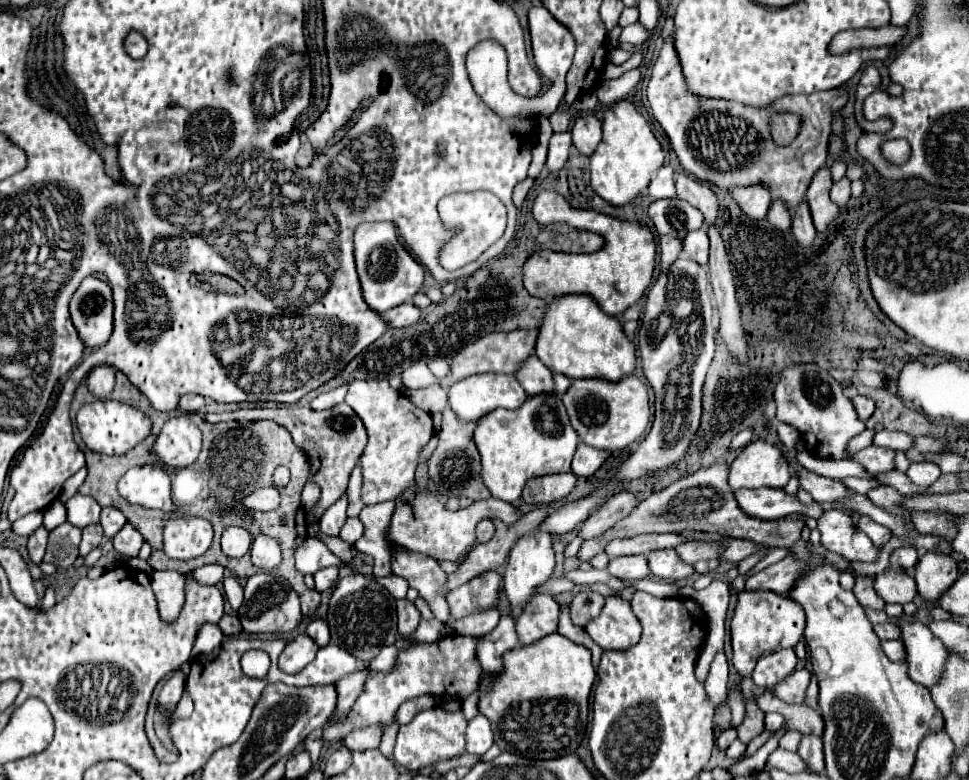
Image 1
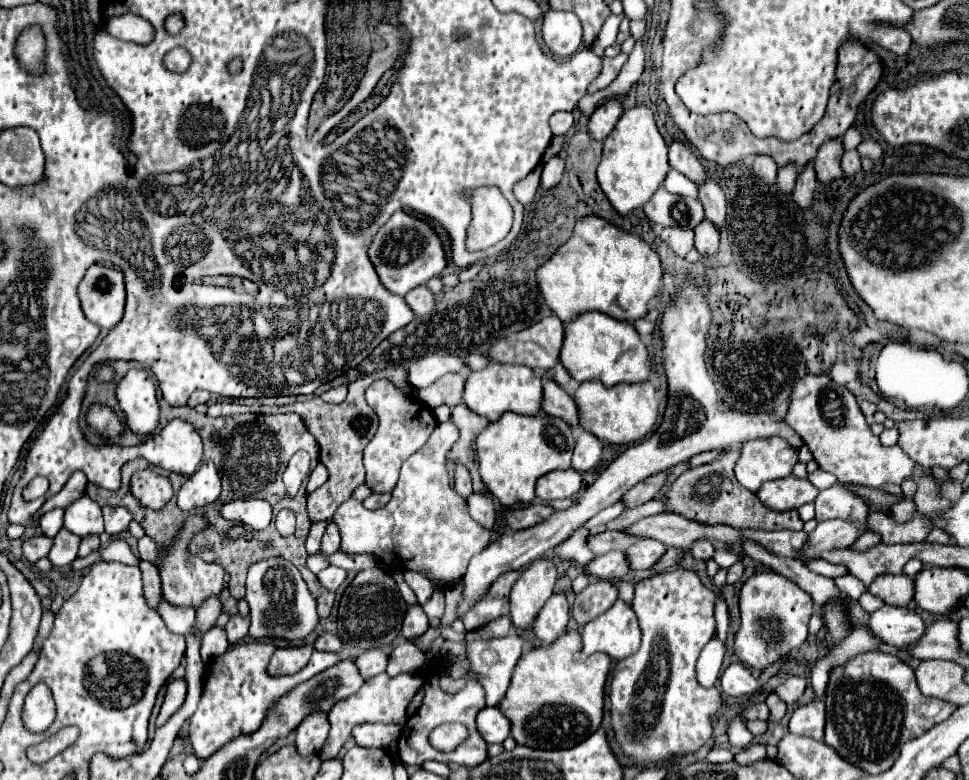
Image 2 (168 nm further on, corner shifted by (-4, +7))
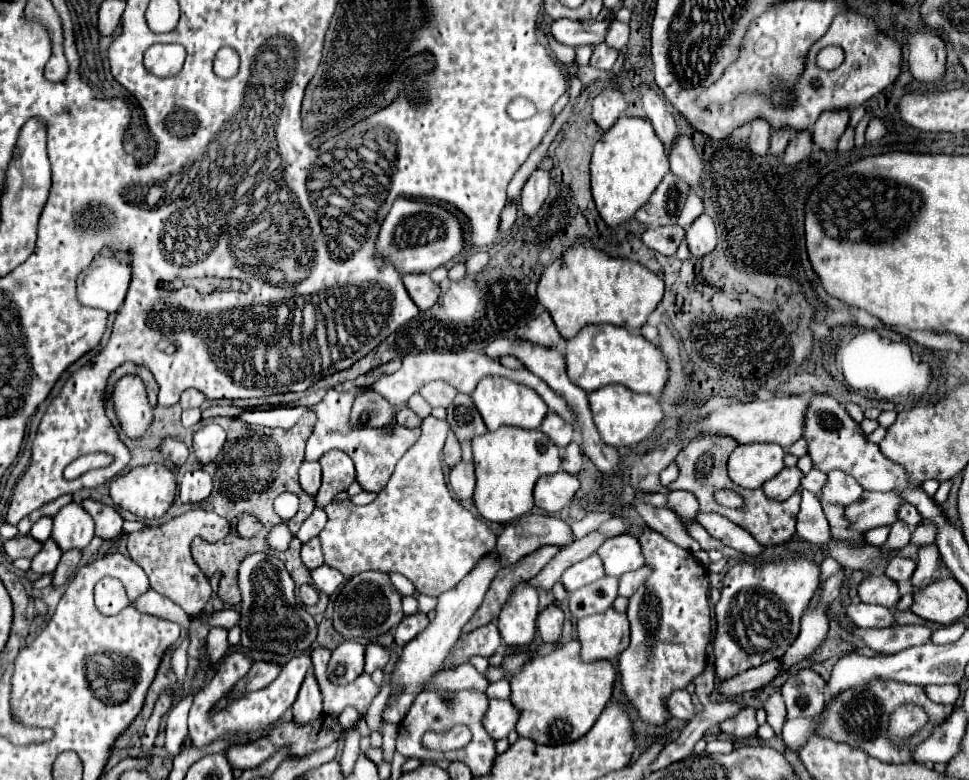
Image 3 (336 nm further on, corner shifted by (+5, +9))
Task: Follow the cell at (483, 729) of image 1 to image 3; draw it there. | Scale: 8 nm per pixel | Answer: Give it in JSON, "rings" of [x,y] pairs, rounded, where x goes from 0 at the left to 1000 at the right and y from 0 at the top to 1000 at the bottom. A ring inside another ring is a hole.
{"rings":[[[505,897],[505,910],[501,915],[501,933],[509,949],[523,946],[536,923],[536,910],[525,897]]]}

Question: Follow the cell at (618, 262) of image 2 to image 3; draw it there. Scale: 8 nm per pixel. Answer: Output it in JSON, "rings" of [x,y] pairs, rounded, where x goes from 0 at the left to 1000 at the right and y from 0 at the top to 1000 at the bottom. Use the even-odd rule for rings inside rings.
{"rings":[[[598,308],[598,313],[593,313],[589,321],[581,326],[581,331],[573,333],[569,341],[562,344],[554,364],[554,382],[569,403],[577,428],[583,436],[587,436],[606,415],[635,415],[659,423],[668,413],[668,405],[678,395],[678,390],[684,382],[684,359],[662,338],[641,331],[628,331],[626,326],[616,323],[610,313],[606,313],[606,308]]]}

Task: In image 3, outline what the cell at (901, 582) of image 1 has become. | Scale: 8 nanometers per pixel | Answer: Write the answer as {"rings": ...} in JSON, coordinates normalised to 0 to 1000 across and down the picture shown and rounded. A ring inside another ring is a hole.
{"rings":[[[913,736],[895,738],[886,749],[886,767],[895,774],[907,774],[913,779],[922,779],[928,769],[928,754]]]}

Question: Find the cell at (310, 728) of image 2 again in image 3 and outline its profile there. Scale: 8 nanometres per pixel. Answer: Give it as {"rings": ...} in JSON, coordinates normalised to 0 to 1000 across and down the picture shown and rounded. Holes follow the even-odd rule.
{"rings":[[[321,856],[321,862],[317,862],[317,867],[315,867],[315,872],[311,877],[309,892],[307,892],[304,903],[302,903],[302,921],[309,928],[317,928],[319,923],[329,921],[329,915],[333,915],[331,885],[329,885],[329,877],[327,877],[323,856]]]}

